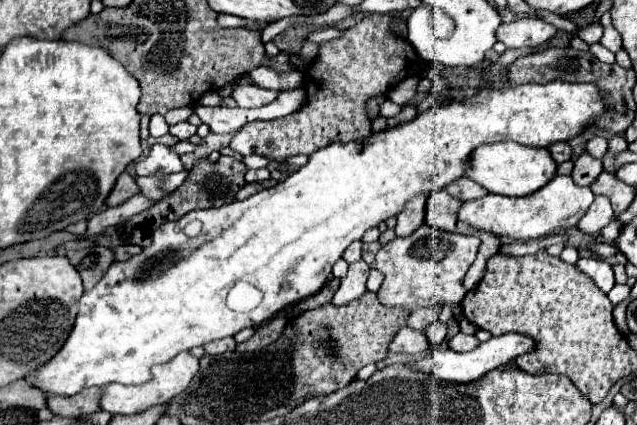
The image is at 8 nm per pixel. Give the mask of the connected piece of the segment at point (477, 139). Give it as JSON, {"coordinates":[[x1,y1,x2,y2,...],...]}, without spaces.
{"coordinates":[[553,81,547,85,537,85,537,83,529,83,529,85,519,85,519,87,505,87,505,89,493,89,493,91,481,91,479,95,471,97,471,99,463,99,463,101,453,101,449,105,437,105,427,109,425,113,417,115,413,121,405,123,403,127,393,127,391,131,383,131,383,133,373,133,371,137,363,139,363,141,351,141,351,143,331,143,319,151,315,151,309,157,309,163,305,167,301,167,299,171,295,171,293,175,289,175,285,181,277,183,271,189,265,189,261,193,255,193,253,197,245,199,245,201,233,201,231,205,223,205,221,209,195,209,189,211,187,215,183,215,177,221,169,221,165,225,161,225,152,233,152,243,146,248,143,248,139,255,133,255,127,261,115,261,107,273,103,275,103,279,89,291,83,293,83,297,79,299,79,313,75,319,75,327,67,339,67,343,63,345,63,351,59,351,59,355,55,355,55,359,51,359,51,363,47,363,47,367,39,369,35,375,31,375,31,383,43,391,49,393,59,393,59,395,75,395,85,387,103,387,107,383,123,383,123,385,139,385,145,383,151,377,151,367,159,365,159,363,167,363,169,359,173,359,177,353,181,351,189,351,191,347,215,341,215,339,223,339,223,337,231,337,237,331,241,331,243,327,259,327,261,323,273,319,279,311,283,311,287,305,299,303,311,295,315,295,317,291,321,291,321,287,327,283,327,279,331,277,331,267,333,263,343,255,343,251,349,247,351,241,357,241,363,237,363,233,369,227,379,225,381,221,385,221,391,215,397,215,405,203,419,195,419,193,433,193,437,189,443,189,445,185,453,183,455,179,465,175,465,161,469,159,471,151,483,143,497,143,497,141,517,141,523,145,535,145,535,147,547,147,551,143,557,141,565,141,575,137,577,133,581,133,587,123,601,115,605,111,605,103,601,93,597,91,597,87,593,83,563,83,563,81]]}

